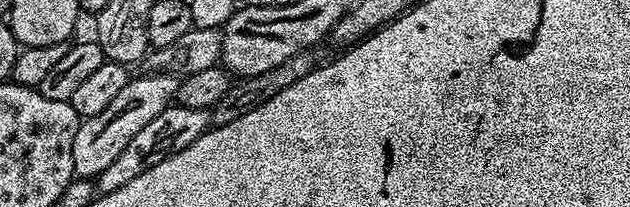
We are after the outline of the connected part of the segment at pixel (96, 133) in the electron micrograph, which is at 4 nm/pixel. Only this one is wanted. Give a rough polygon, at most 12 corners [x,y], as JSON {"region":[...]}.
{"region":[[131,78],[73,138],[76,177],[98,178],[171,107],[179,80]]}

